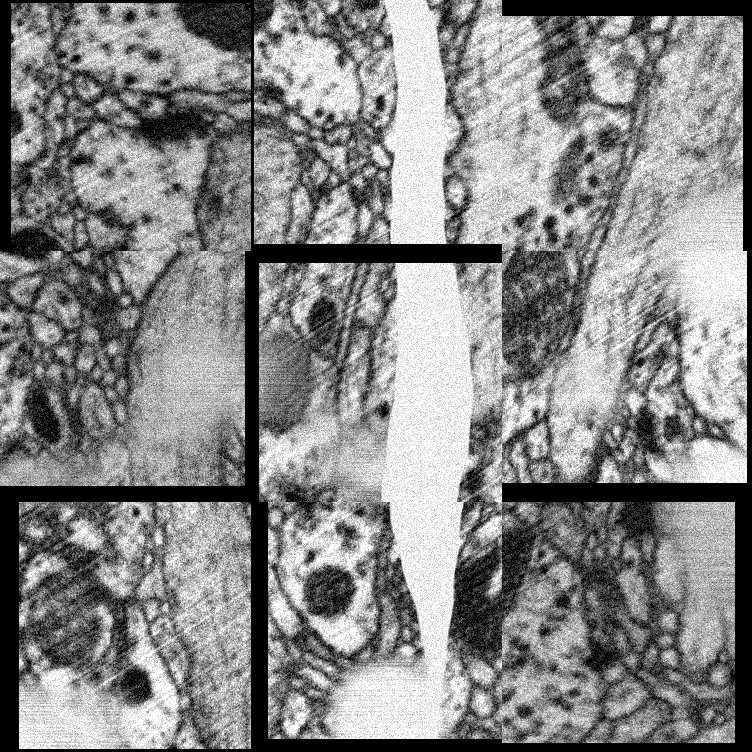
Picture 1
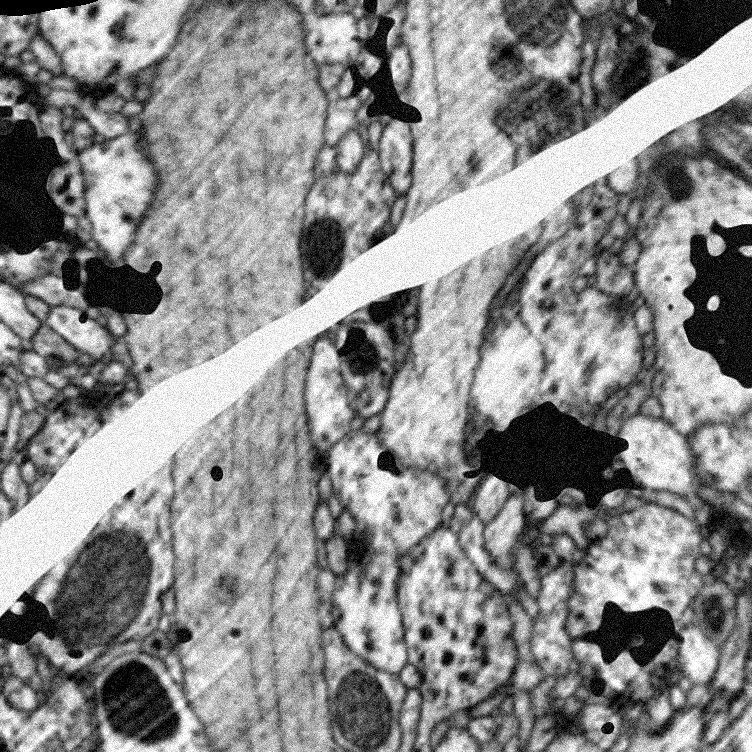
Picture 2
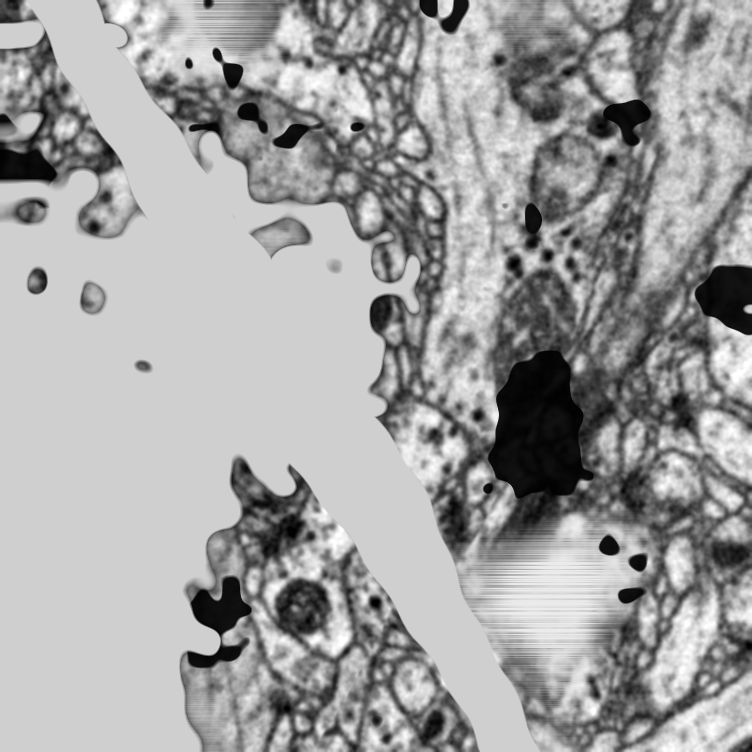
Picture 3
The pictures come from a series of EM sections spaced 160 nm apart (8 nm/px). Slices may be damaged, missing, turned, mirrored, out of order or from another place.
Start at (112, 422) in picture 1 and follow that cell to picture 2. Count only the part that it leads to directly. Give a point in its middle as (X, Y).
(51, 346)

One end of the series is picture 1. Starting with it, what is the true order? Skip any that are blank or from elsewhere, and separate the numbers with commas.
1, 3, 2

